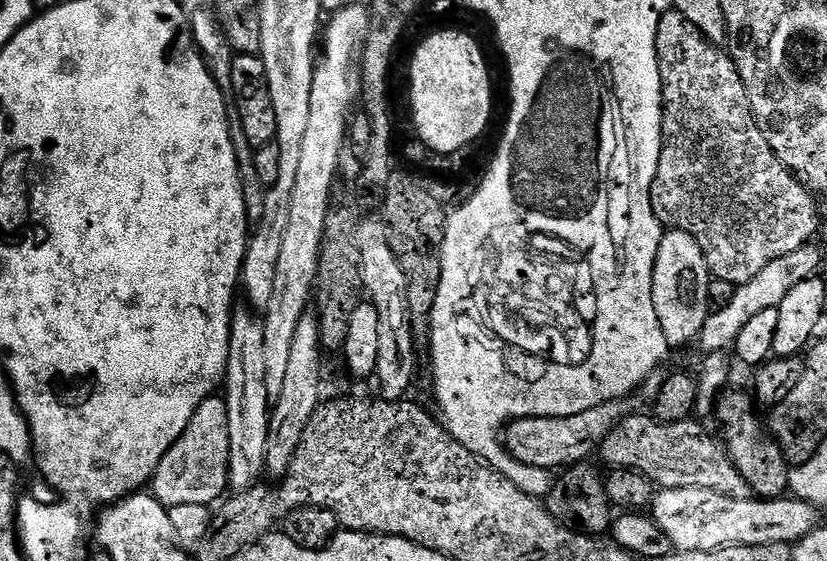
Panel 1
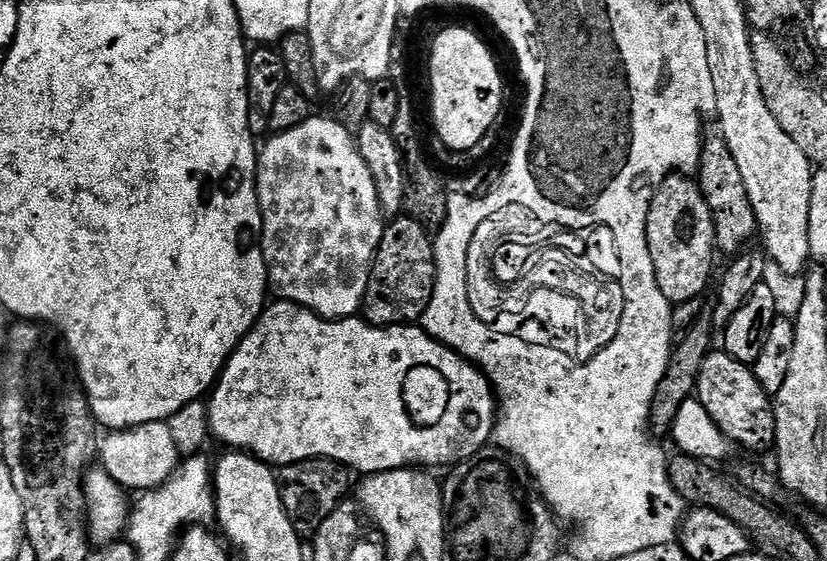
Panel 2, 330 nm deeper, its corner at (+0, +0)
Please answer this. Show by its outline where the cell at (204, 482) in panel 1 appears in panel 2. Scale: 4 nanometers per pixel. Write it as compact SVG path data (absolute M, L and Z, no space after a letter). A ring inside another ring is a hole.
M167 423L112 430L107 435L105 440L103 437L99 441L98 460L104 471L110 474L110 478L114 478L114 482L118 482L125 490L133 488L136 494L143 494L160 488L175 475L182 463L182 455Z

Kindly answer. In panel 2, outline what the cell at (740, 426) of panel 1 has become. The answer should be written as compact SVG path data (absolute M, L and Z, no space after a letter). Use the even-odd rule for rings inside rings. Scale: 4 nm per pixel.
M713 350L702 362L700 377L696 383L695 399L714 418L718 430L733 445L741 444L752 452L764 452L776 442L776 409L773 397L761 386L755 371L749 365L738 362L723 350Z

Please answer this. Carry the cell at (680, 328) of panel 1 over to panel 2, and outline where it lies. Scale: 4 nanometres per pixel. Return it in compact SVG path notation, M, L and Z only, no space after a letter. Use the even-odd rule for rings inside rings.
M691 175L667 176L650 202L646 222L646 238L650 258L654 258L654 274L662 294L675 306L688 299L705 295L704 287L712 276L712 252L716 242L716 227L706 198L700 193L699 183Z

